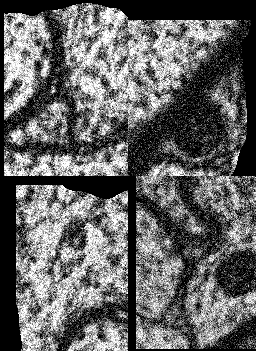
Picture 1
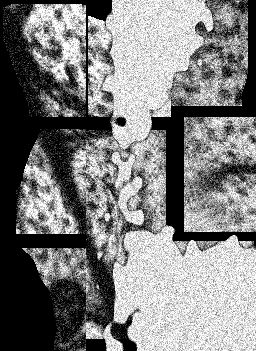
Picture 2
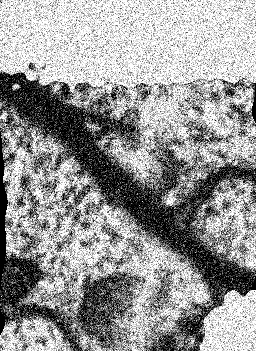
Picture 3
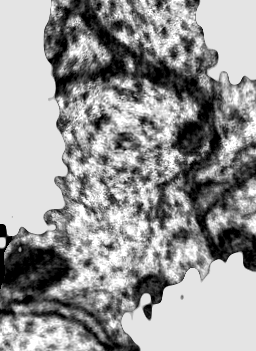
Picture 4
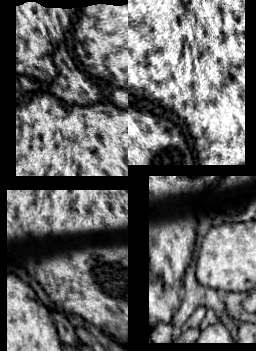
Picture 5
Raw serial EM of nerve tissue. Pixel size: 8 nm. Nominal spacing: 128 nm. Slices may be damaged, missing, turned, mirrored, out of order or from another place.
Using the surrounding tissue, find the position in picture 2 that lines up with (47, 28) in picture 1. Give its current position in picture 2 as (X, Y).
(28, 15)

